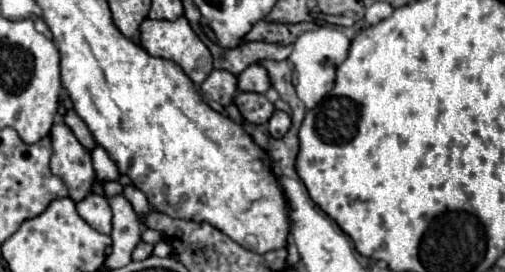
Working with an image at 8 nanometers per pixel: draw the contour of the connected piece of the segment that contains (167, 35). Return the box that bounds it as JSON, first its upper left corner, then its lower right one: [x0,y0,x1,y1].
[141,17,213,83]

